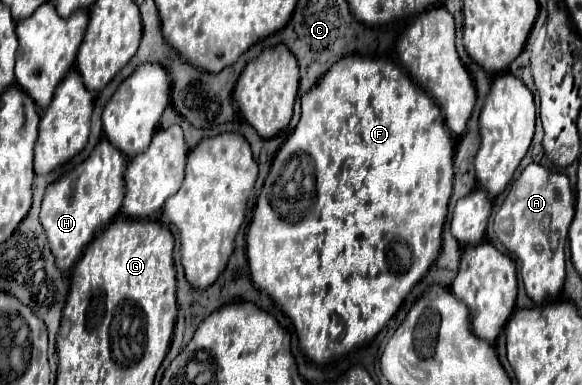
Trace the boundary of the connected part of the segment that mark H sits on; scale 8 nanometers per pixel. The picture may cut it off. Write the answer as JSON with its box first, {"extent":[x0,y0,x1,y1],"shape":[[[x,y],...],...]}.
{"extent":[40,138,126,272],"shape":[[[102,138],[86,162],[78,164],[46,190],[40,224],[44,226],[50,250],[56,258],[56,268],[60,268],[60,272],[70,272],[94,236],[118,216],[124,196],[124,168],[126,158],[122,152]]]}

